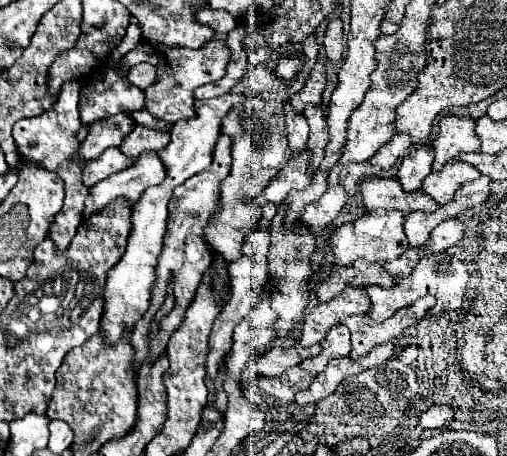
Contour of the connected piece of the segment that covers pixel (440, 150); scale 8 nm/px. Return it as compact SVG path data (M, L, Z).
M446 116L440 120L440 132L432 142L434 162L432 170L442 170L442 166L450 158L458 158L464 152L476 152L480 148L480 140L476 140L474 120Z

